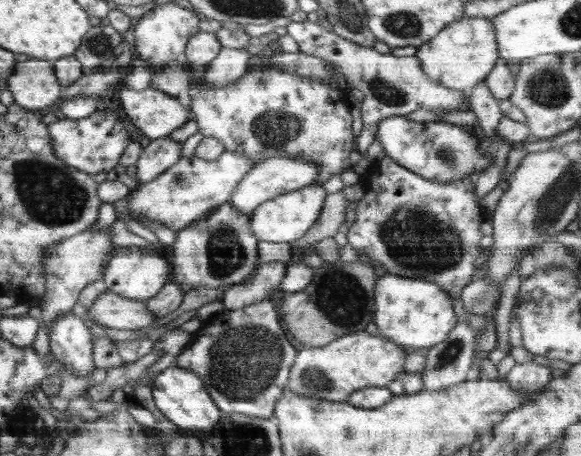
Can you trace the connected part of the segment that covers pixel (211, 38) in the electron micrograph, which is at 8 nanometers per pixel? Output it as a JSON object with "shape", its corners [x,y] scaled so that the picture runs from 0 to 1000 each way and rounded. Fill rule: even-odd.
{"shape":[[[343,68],[325,86],[313,129],[325,143],[346,151],[373,123],[380,105],[370,72]]]}

